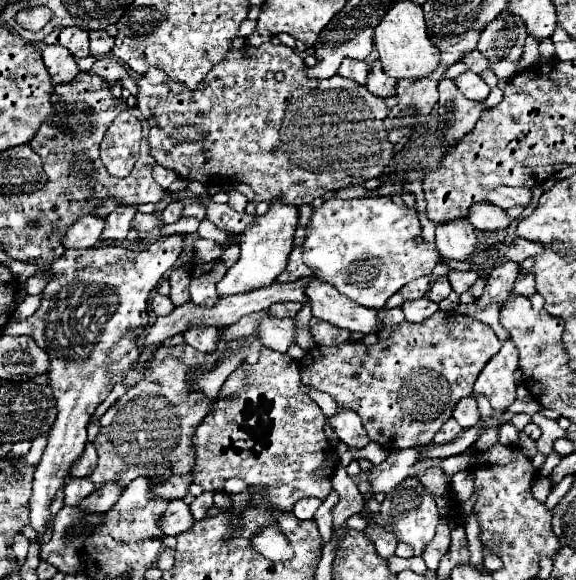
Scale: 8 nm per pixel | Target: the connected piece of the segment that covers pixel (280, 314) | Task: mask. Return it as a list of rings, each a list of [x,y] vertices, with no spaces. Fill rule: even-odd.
[[[279,302],[269,308],[269,314],[275,318],[295,318],[301,308],[303,308],[303,304],[299,304],[299,302]]]

